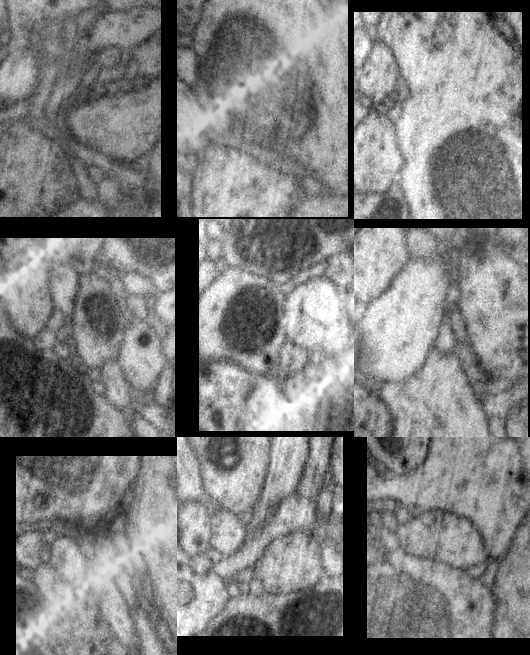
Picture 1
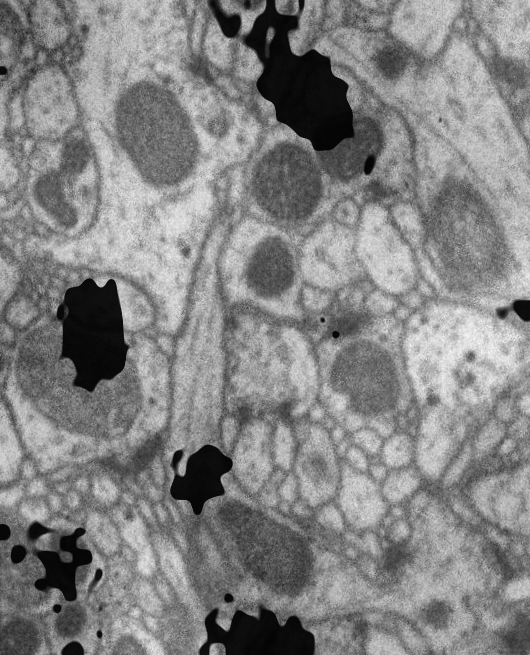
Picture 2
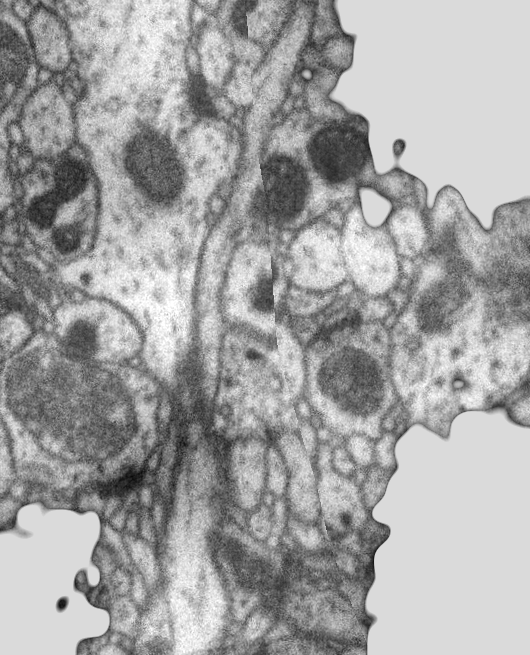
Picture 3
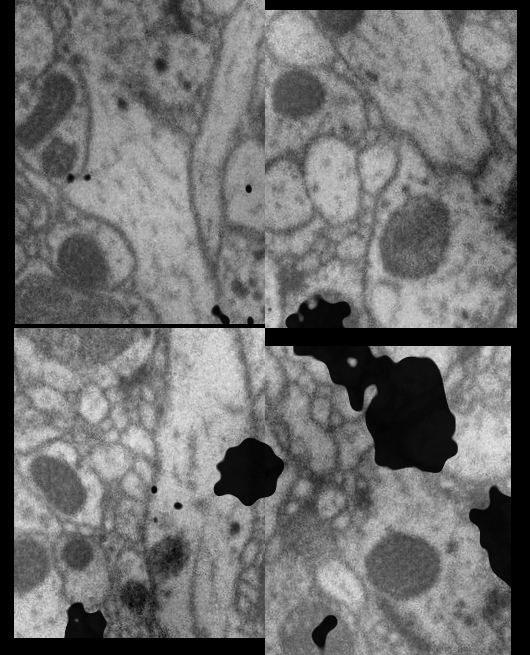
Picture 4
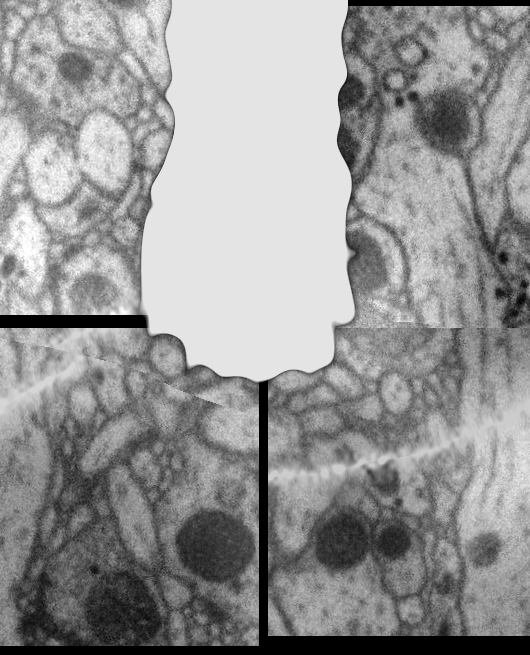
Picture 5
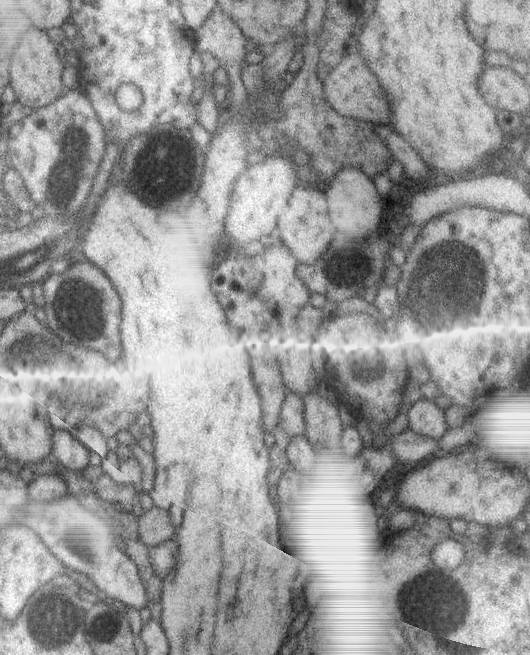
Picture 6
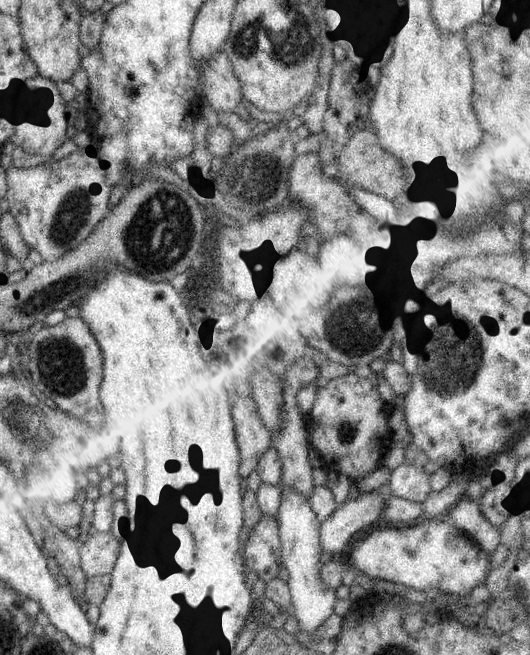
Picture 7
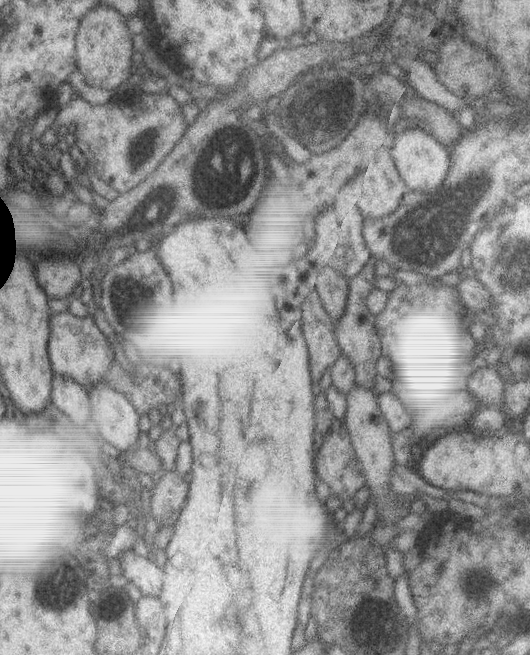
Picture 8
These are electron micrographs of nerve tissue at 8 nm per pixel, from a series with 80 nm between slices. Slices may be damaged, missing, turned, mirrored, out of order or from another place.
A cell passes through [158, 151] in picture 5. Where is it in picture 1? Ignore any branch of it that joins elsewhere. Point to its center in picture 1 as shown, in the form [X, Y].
[182, 63]

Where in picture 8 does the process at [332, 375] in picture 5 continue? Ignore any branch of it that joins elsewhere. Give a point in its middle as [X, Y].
[68, 397]

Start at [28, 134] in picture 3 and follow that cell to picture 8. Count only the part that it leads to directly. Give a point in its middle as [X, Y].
[103, 44]

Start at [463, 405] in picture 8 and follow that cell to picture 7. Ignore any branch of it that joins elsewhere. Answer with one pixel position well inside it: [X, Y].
[347, 518]

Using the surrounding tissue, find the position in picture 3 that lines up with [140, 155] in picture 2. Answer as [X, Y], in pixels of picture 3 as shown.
[134, 182]

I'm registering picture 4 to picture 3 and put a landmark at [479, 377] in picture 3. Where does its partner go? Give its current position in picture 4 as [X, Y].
[453, 309]

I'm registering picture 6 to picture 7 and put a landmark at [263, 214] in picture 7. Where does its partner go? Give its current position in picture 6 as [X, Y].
[268, 146]

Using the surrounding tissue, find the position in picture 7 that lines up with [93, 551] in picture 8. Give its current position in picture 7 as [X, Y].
[28, 603]

